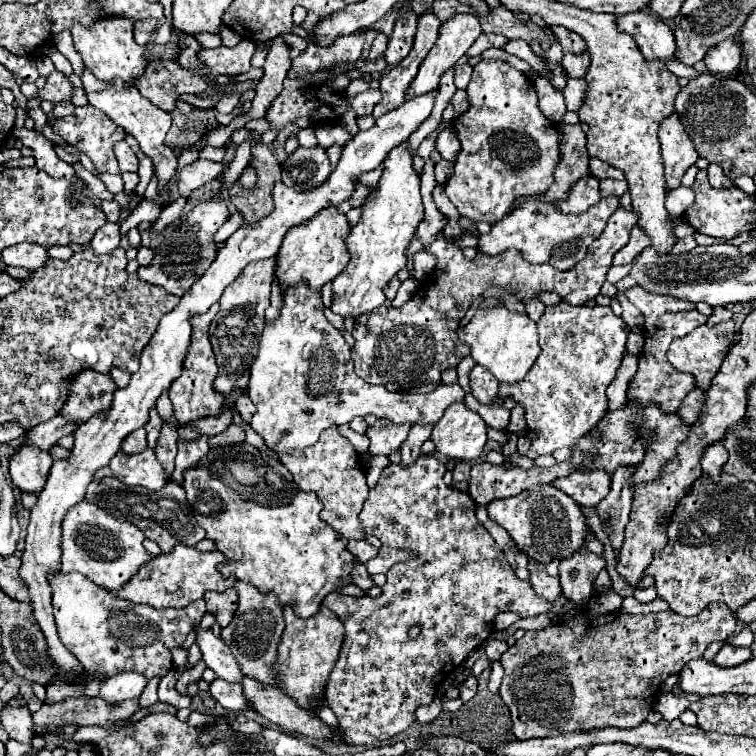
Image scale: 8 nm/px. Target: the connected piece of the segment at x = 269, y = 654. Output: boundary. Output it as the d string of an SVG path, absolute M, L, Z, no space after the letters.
M237 582L233 588L239 594L239 606L237 606L237 612L235 612L231 624L221 630L221 638L225 640L225 644L235 654L245 676L257 678L259 682L265 682L265 684L273 684L275 676L271 672L271 664L273 664L275 654L277 654L277 640L281 638L281 632L285 628L283 608L277 604L275 596L261 594L251 584L239 584Z

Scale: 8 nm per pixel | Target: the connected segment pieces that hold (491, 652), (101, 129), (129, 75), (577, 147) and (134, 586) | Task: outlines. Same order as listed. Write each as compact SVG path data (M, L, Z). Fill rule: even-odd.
M491 638L489 642L487 642L487 646L485 646L485 654L487 654L487 658L489 660L499 660L501 658L501 654L505 652L509 648L509 644L507 642L499 642L499 640L495 640L495 638Z
M93 106L77 108L77 112L75 112L73 116L65 116L65 118L55 120L53 130L55 130L55 134L59 134L63 140L67 140L69 144L73 144L79 152L83 152L85 156L89 156L97 172L119 174L117 160L115 160L113 152L111 152L111 148L113 148L115 142L119 142L119 140L125 138L125 130L119 128L119 126L115 126L113 122L109 122L109 118L107 118L103 112L93 110Z
M109 18L109 20L99 20L87 28L75 24L71 28L71 34L77 52L81 54L85 66L97 76L97 80L113 82L115 78L121 78L127 84L135 84L135 78L145 74L149 62L145 58L145 48L139 46L133 38L133 20Z
M560 123L558 130L561 132L563 162L559 164L559 168L555 172L557 180L555 180L553 188L549 188L549 192L543 200L565 198L565 192L569 192L569 188L577 182L577 178L591 174L589 172L589 154L585 148L585 134L581 130L581 124L565 126Z
M177 546L169 554L159 554L147 564L143 564L137 574L117 592L113 592L117 598L129 600L133 604L149 604L153 608L185 608L197 598L203 598L207 590L227 590L233 586L235 576L231 574L227 580L217 570L219 564L227 564L225 556L215 552L199 552L189 546Z

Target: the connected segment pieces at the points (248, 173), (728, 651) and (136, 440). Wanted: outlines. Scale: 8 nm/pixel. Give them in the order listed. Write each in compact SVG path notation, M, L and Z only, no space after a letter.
M247 166L247 168L243 170L243 174L239 176L239 184L241 184L241 188L245 188L245 190L257 188L257 172L255 172L253 166Z
M723 644L721 652L715 656L713 662L721 668L735 668L737 664L743 664L749 658L751 658L749 648L737 648L737 646L731 646L731 644Z
M139 428L137 432L131 432L123 444L121 444L121 450L125 454L137 454L137 452L143 452L147 448L147 440L145 440L145 430Z

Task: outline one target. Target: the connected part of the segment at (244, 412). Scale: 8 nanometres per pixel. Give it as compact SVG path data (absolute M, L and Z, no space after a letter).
M241 394L241 396L235 400L235 408L237 408L239 414L243 416L243 420L249 422L249 416L253 416L253 402L249 400L247 394Z

